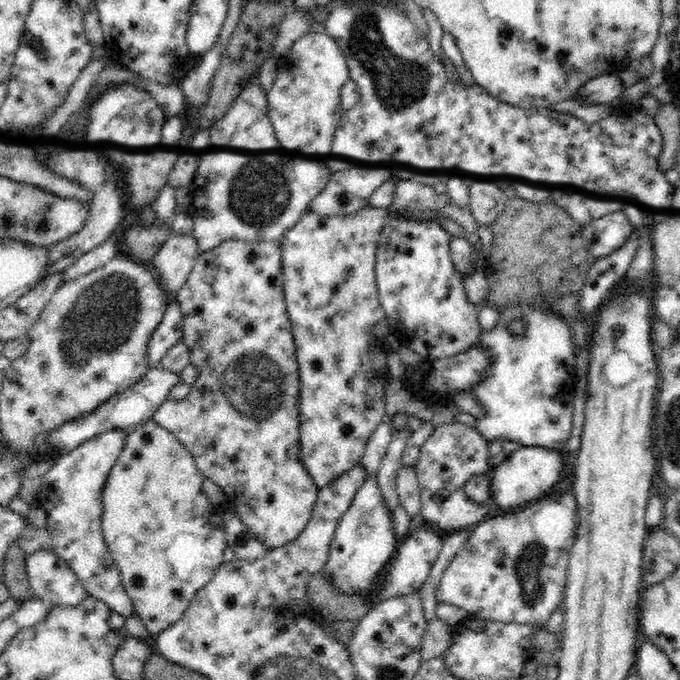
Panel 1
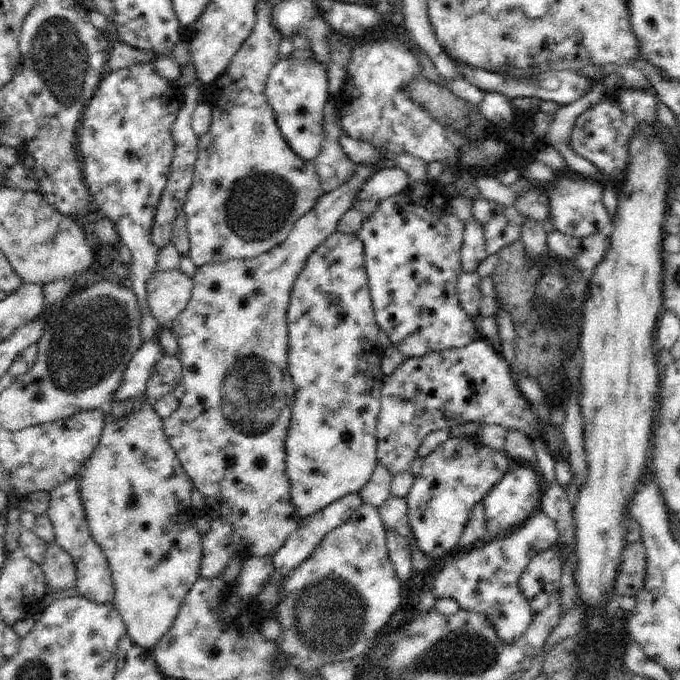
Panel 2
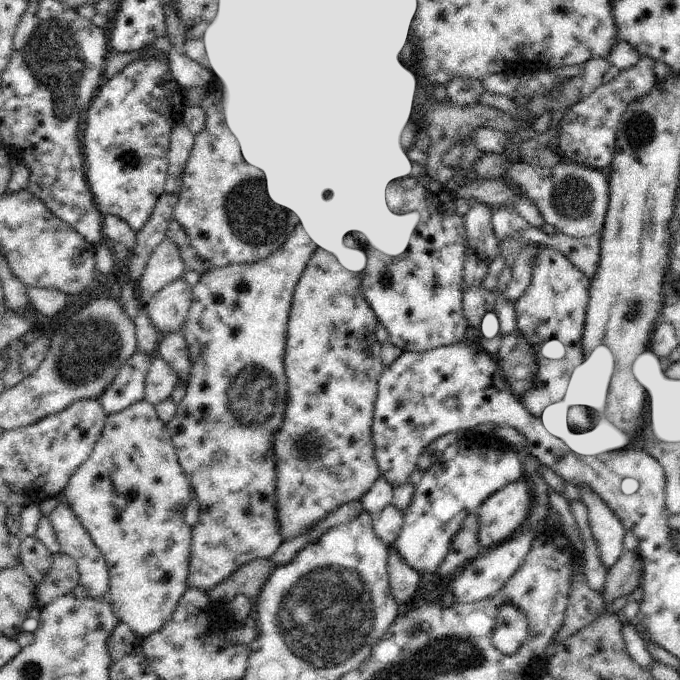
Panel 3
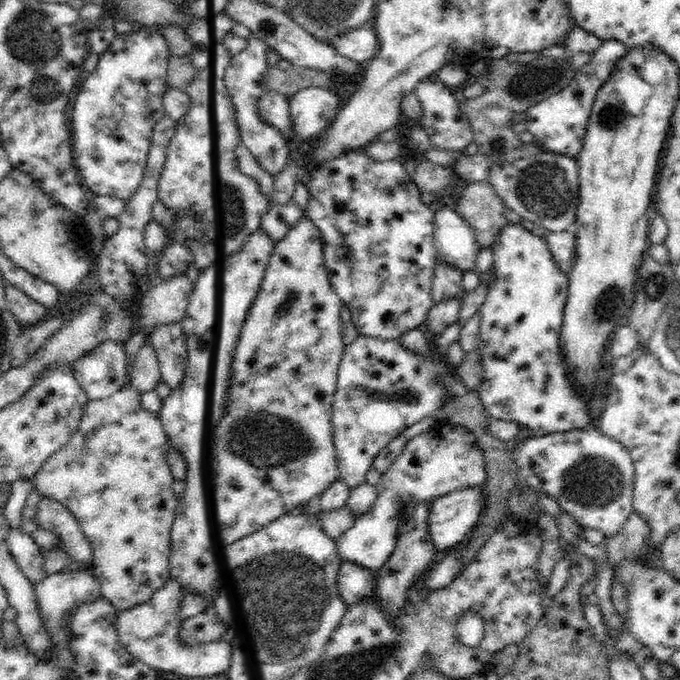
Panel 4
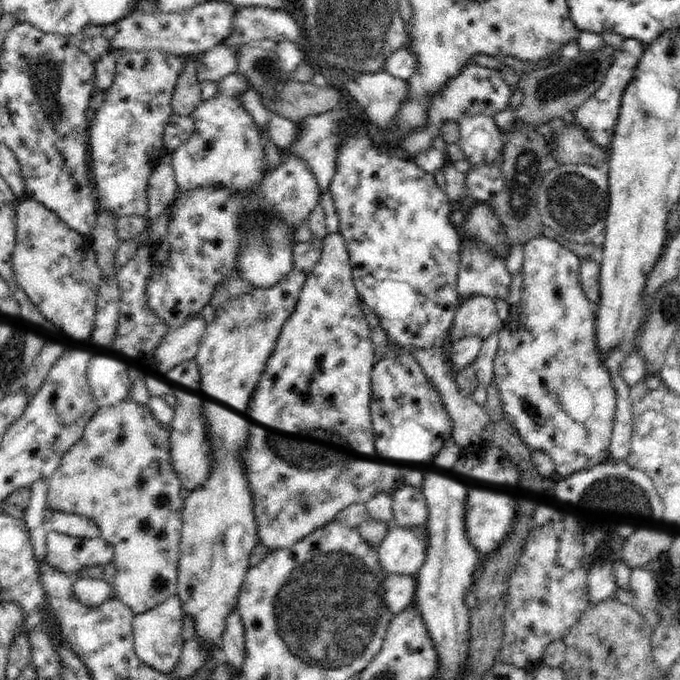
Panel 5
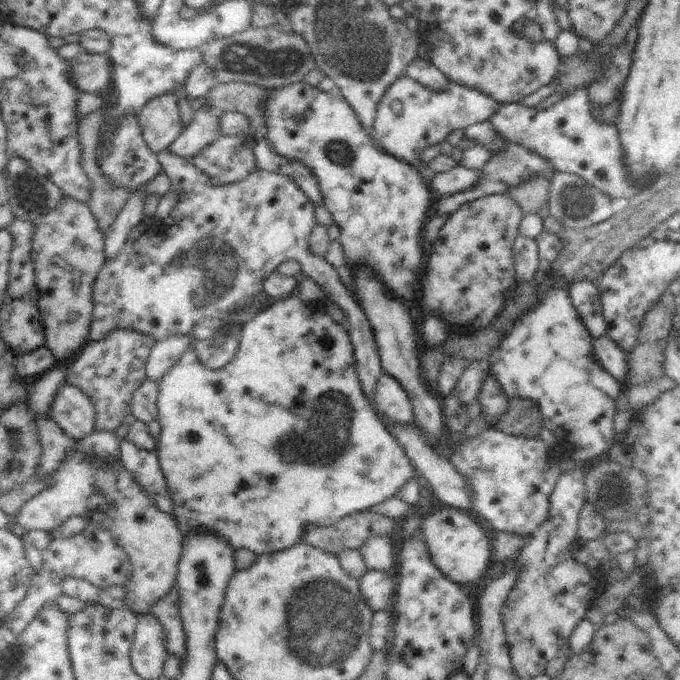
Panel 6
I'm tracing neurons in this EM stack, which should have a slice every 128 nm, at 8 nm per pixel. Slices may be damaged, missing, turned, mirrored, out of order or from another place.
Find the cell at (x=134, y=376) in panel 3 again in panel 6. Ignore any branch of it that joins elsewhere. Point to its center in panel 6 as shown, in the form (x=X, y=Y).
(x=71, y=409)

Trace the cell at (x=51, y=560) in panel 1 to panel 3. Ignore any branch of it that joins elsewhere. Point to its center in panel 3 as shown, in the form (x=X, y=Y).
(x=14, y=595)

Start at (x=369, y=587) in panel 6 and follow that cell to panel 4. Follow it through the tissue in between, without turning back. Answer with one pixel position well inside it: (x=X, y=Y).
(x=427, y=467)

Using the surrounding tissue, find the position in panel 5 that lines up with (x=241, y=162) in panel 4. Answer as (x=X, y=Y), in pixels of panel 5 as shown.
(x=278, y=180)

